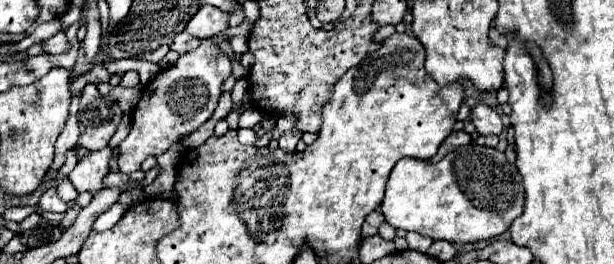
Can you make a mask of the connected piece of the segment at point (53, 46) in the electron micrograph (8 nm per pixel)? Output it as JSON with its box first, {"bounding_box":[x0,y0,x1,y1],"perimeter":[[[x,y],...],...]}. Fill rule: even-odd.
{"bounding_box":[42,31,68,53],"perimeter":[[[58,31],[58,33],[52,35],[50,39],[42,41],[42,47],[44,47],[44,53],[64,53],[66,47],[68,47],[66,33],[64,33],[64,31]]]}

